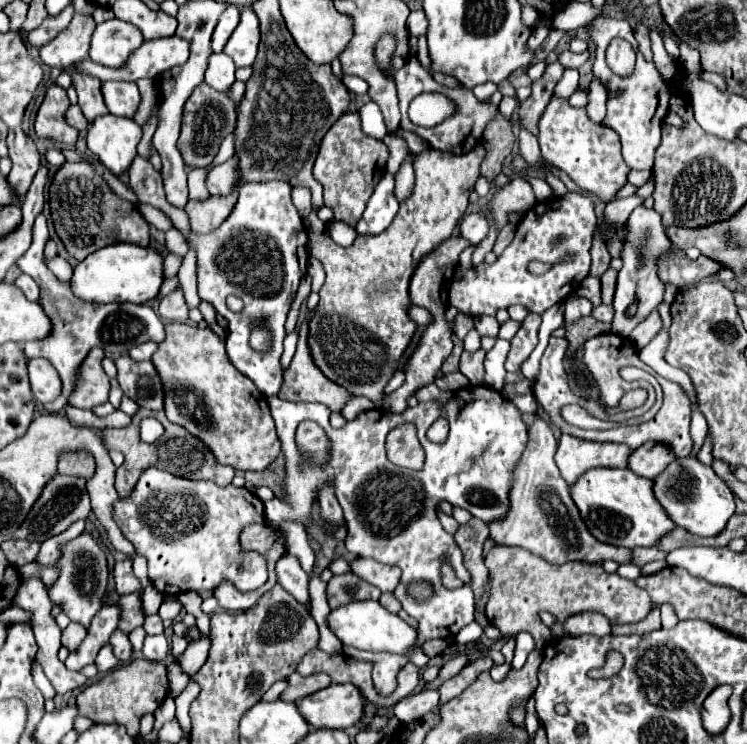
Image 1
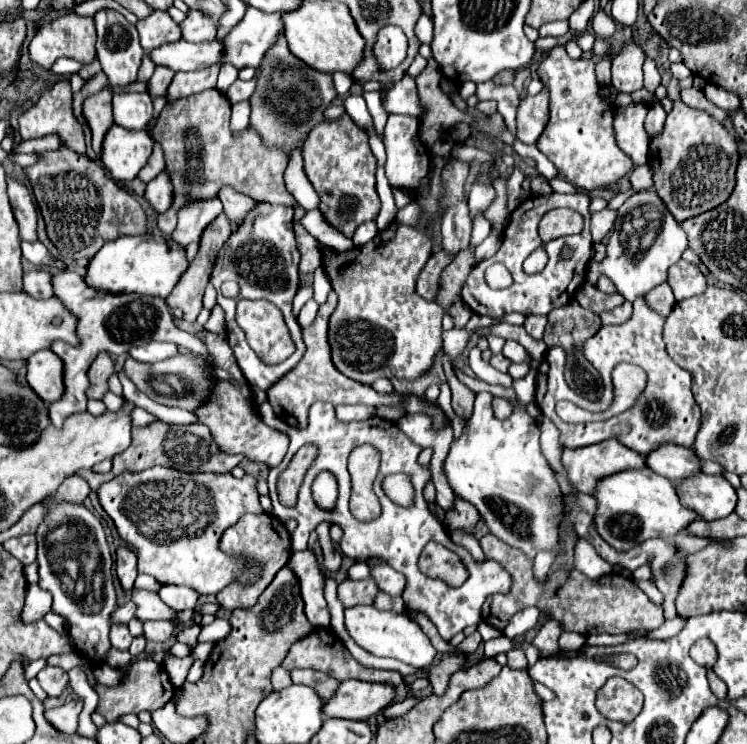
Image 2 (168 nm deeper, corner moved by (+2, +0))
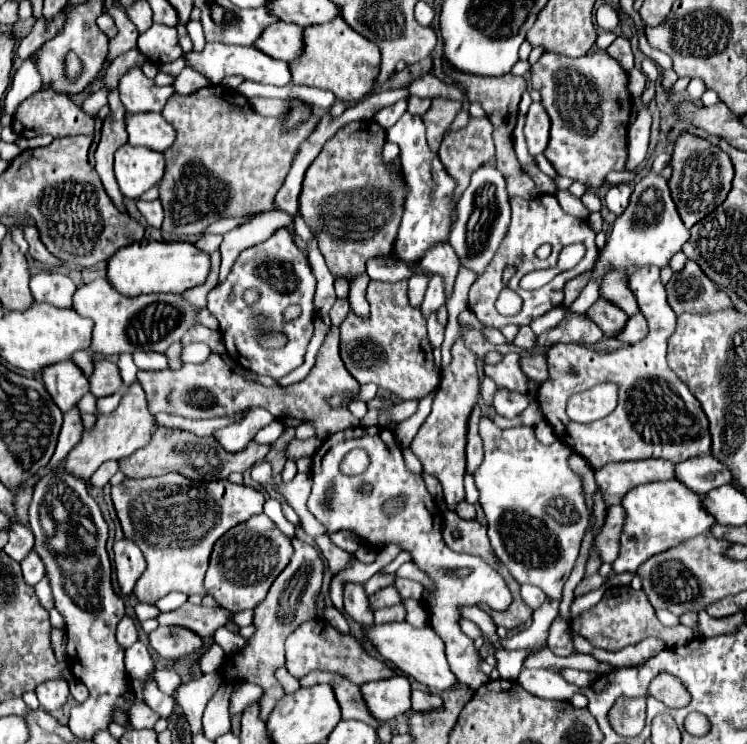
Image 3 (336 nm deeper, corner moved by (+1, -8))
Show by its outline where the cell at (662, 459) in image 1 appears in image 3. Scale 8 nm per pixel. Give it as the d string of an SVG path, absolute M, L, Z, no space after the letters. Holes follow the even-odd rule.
M697 456L675 464L675 478L701 496L713 488L729 484L731 472L713 456Z

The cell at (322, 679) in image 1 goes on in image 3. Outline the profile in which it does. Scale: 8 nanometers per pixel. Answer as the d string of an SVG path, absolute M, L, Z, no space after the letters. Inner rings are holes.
M311 672L307 676L303 676L299 680L301 688L309 688L309 686L315 686L315 684L329 684L335 692L335 698L341 706L341 712L343 712L343 720L361 720L369 726L379 726L377 720L373 720L365 708L365 702L361 700L361 692L359 692L359 686L351 684L349 680L337 676L337 674L329 674L329 672Z

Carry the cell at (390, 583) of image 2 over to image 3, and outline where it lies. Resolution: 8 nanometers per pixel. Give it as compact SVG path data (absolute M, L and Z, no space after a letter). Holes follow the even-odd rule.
M395 578L395 584L397 592L401 594L401 598L415 598L415 600L421 600L421 592L423 592L423 586L419 582L413 582L413 580L403 580L403 578Z

